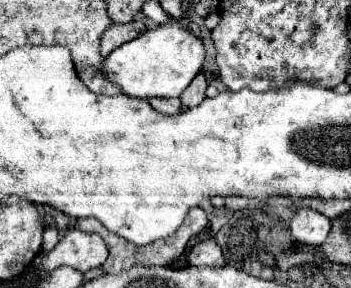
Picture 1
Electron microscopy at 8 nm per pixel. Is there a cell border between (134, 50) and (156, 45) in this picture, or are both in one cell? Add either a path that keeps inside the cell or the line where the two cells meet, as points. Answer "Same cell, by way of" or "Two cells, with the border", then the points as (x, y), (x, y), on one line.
Same cell, by way of (145, 53)

